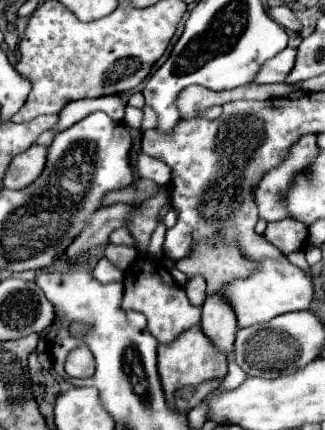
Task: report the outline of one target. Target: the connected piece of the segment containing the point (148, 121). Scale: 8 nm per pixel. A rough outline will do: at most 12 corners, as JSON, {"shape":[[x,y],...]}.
{"shape":[[143,107],[144,117],[139,129],[144,133],[157,124],[157,114],[151,107]]}

